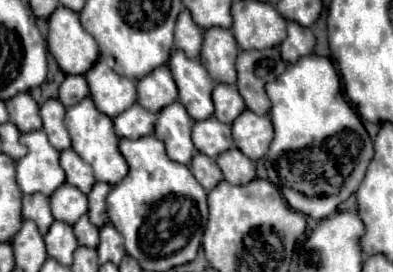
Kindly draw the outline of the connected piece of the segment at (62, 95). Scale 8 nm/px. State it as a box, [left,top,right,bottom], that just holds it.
[58,76,88,108]

